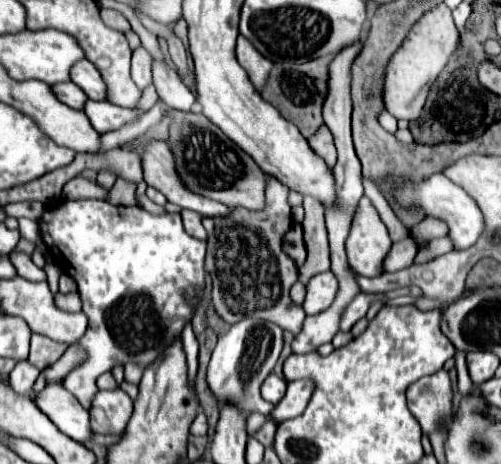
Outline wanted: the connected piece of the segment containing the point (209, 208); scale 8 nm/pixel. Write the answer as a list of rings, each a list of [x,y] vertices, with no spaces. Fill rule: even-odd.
[[[152,141],[148,145],[140,145],[134,149],[140,153],[144,161],[144,179],[148,185],[154,185],[158,191],[166,195],[170,203],[180,205],[182,209],[198,211],[202,217],[220,219],[228,217],[232,207],[212,201],[208,197],[200,197],[198,193],[192,193],[184,181],[180,181],[180,175],[176,173],[176,163],[172,161],[172,151],[168,143],[164,141]]]

